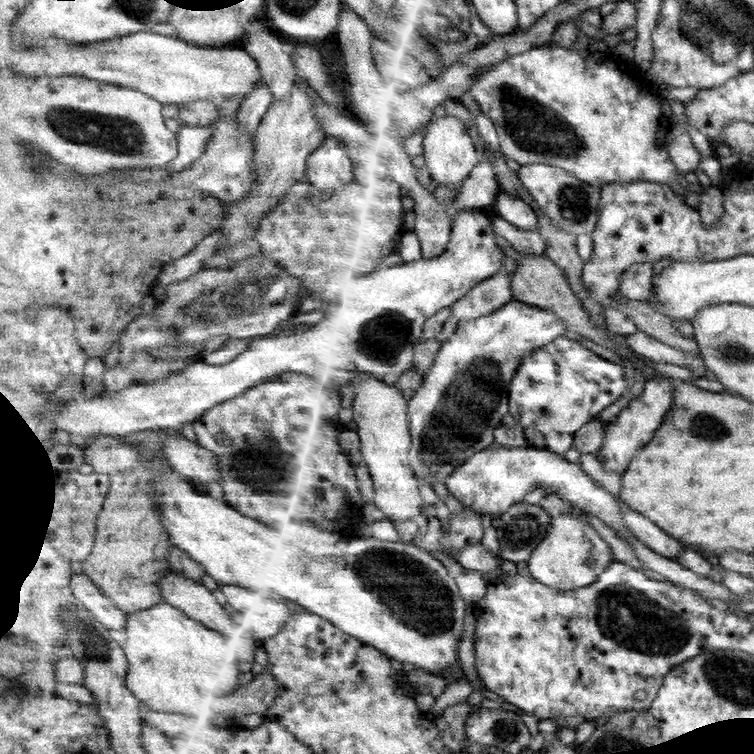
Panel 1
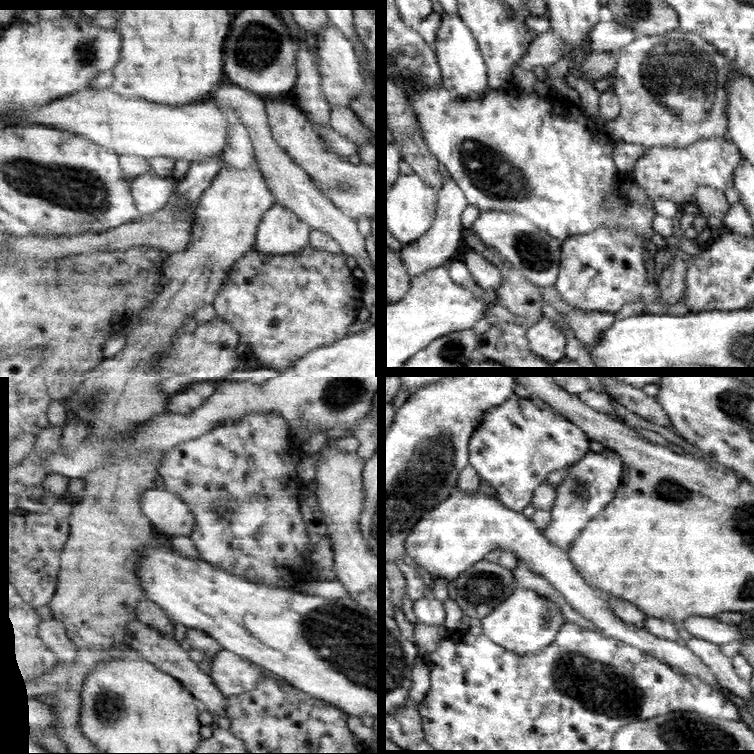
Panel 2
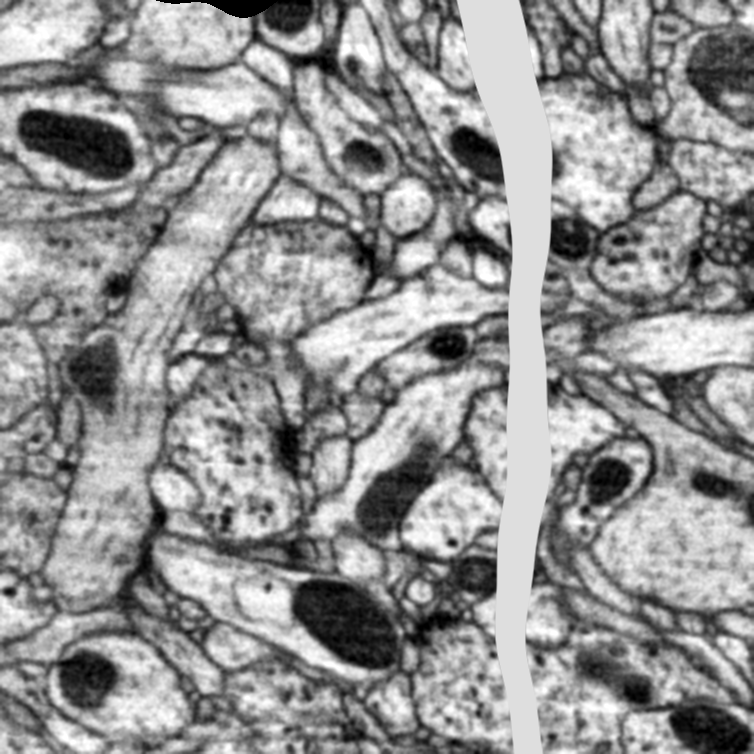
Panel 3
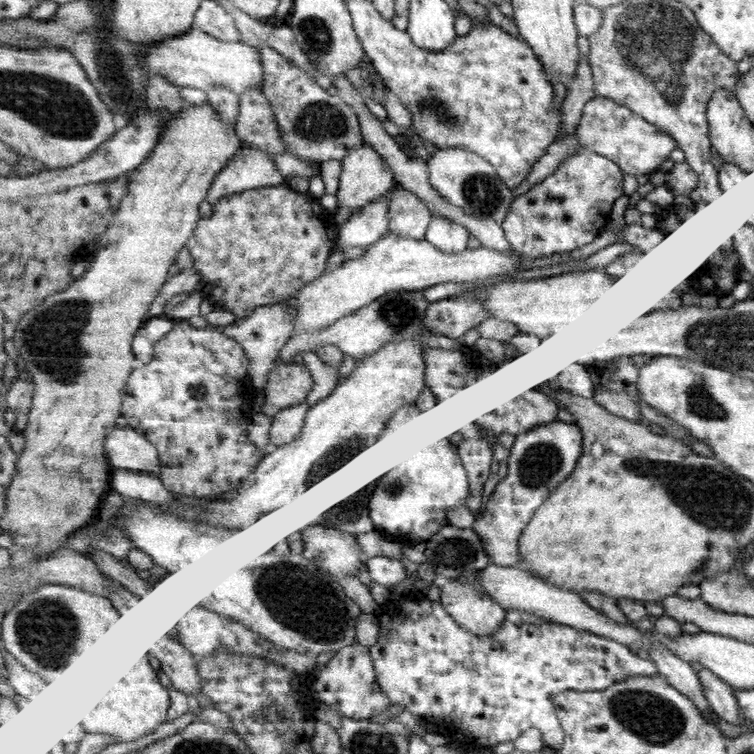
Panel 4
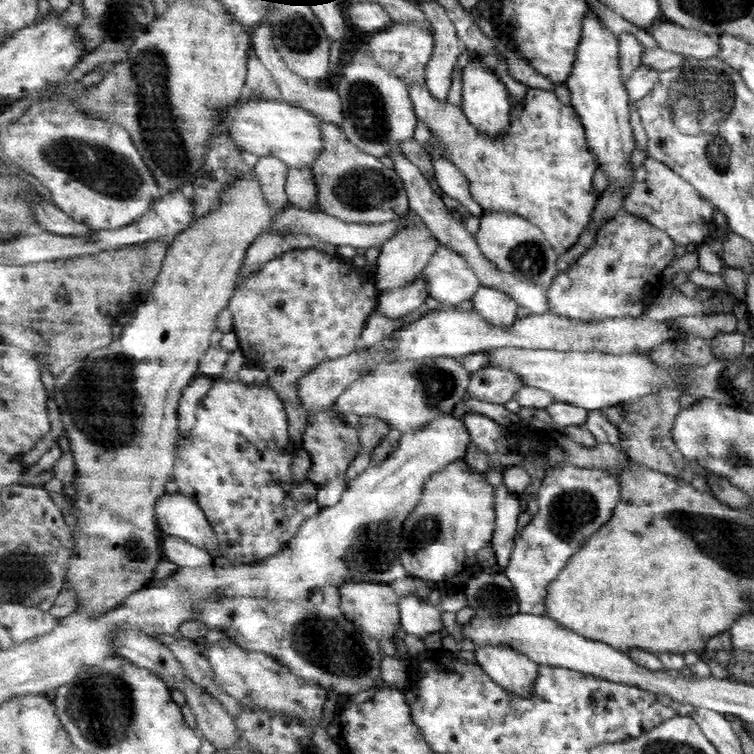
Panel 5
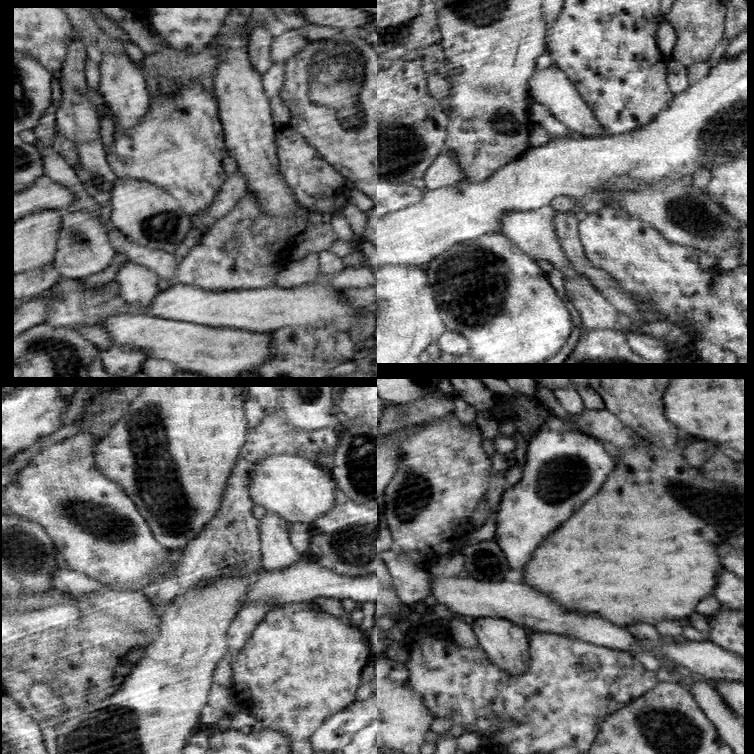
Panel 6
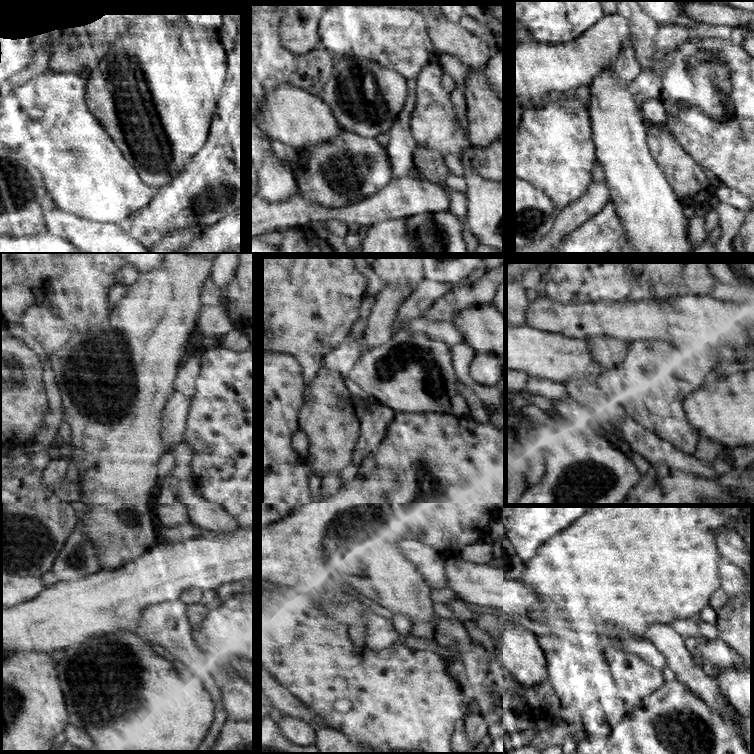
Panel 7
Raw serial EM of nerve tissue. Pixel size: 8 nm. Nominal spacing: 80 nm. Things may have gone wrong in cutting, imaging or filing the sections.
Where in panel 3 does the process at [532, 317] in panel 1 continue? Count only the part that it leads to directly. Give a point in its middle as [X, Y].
[389, 467]

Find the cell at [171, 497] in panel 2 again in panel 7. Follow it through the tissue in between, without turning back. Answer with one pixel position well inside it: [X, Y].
[204, 512]

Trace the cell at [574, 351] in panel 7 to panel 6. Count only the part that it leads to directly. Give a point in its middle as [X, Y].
[223, 353]

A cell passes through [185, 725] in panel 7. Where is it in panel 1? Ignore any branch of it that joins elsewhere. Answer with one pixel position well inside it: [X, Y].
[176, 665]

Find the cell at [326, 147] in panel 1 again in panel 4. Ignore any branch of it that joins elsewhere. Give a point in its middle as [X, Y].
[252, 169]

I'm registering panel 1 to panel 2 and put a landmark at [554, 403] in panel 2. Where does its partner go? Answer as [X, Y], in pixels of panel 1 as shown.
[594, 343]

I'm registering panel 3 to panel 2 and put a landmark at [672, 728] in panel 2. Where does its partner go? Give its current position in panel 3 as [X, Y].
[687, 719]

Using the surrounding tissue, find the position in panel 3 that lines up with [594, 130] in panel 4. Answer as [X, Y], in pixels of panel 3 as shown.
[678, 165]

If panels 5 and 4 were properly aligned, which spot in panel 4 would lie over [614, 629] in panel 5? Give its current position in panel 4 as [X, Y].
[581, 579]

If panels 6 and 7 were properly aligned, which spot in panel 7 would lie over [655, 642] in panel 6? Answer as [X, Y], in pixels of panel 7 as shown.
[667, 639]

